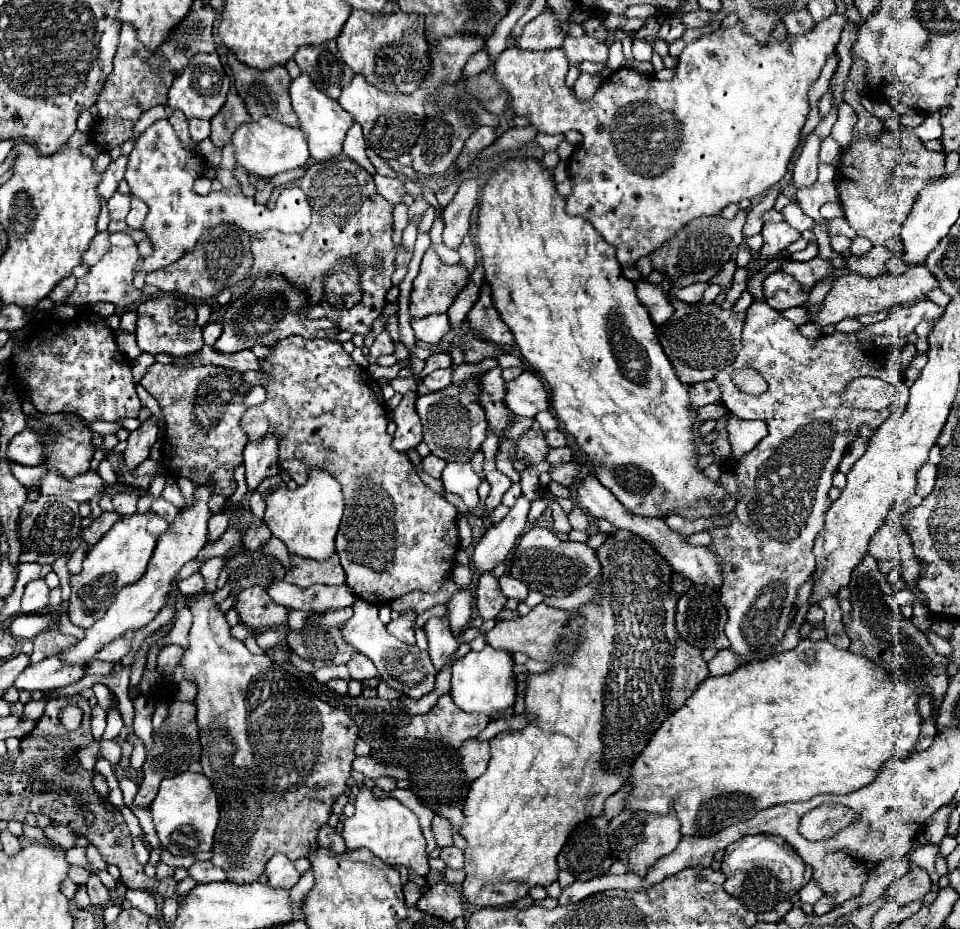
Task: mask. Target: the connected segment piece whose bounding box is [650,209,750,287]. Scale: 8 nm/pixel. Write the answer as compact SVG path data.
M740 209L734 219L724 219L720 215L716 217L698 217L684 225L672 239L668 239L662 247L652 251L650 261L654 269L662 271L670 281L678 283L680 287L698 283L698 281L710 281L726 261L738 251L740 243L744 241L742 237L742 227L748 217L748 209Z

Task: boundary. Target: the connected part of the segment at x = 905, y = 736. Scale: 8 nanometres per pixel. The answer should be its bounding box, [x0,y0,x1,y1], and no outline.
[624,639,922,835]

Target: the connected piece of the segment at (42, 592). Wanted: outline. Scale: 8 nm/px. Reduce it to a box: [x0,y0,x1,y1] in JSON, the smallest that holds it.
[22,579,50,615]

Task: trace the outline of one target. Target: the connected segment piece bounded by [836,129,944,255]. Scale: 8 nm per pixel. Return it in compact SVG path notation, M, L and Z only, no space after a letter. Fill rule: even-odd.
M886 129L878 145L866 145L866 141L862 141L862 145L854 145L854 149L844 149L838 171L836 185L840 189L840 203L844 217L856 235L870 239L874 245L888 247L894 255L902 255L900 231L916 199L916 191L920 191L930 177L942 175L944 157L942 153L924 149L922 141L914 133ZM894 169L902 169L906 173L906 181L894 187L884 187Z

